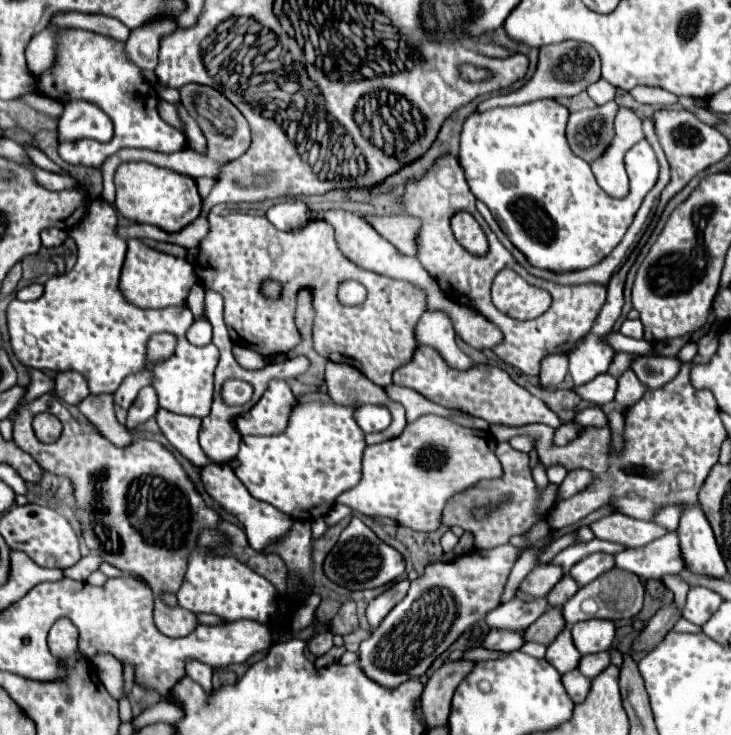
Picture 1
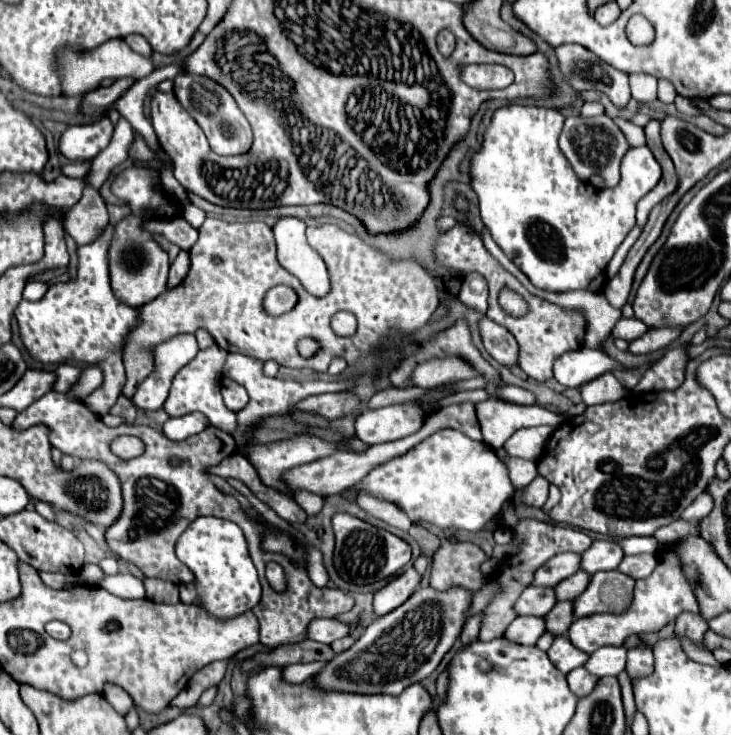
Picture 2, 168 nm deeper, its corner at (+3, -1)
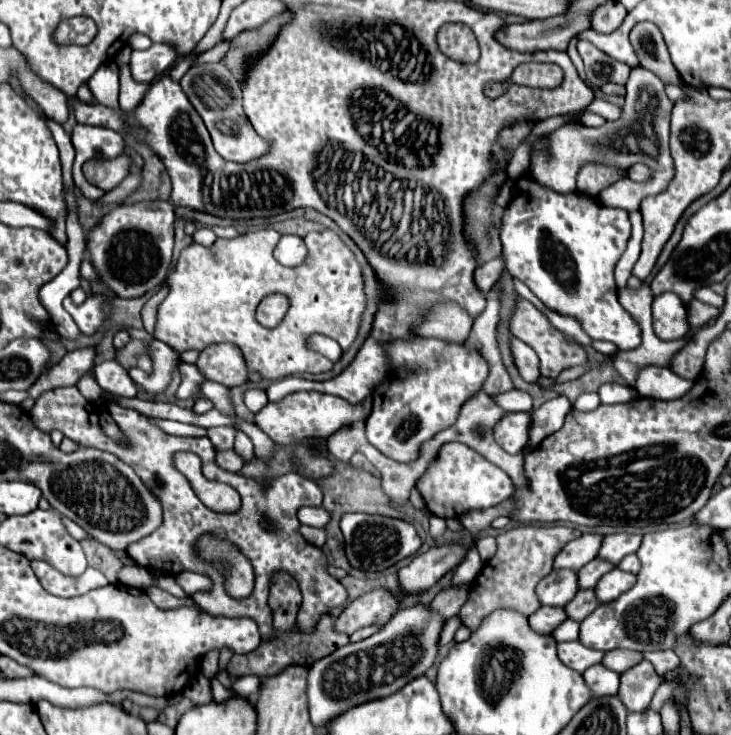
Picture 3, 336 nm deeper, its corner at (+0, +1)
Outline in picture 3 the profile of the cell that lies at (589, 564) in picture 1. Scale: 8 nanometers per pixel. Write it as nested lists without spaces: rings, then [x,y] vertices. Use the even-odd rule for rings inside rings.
[[[628,533],[606,535],[602,541],[602,547],[598,551],[598,557],[604,561],[612,561],[612,565],[618,565],[622,561],[622,557],[638,551],[640,541],[642,541],[640,535],[628,535]]]

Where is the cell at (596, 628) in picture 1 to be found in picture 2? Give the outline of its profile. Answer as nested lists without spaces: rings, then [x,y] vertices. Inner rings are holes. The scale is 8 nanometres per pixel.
[[[669,543],[659,553],[657,569],[649,577],[639,579],[635,583],[633,603],[623,613],[595,613],[595,615],[579,617],[569,627],[569,639],[575,647],[579,647],[585,653],[593,653],[593,651],[597,651],[599,647],[605,647],[605,645],[619,647],[619,645],[625,643],[625,639],[629,635],[645,637],[645,635],[661,631],[667,623],[675,621],[685,611],[699,613],[699,603],[697,603],[691,581],[685,577],[683,569],[681,569],[681,561],[679,561],[679,555],[677,555],[677,545]]]

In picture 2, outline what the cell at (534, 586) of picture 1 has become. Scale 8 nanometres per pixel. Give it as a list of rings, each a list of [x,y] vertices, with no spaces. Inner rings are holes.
[[[573,551],[559,553],[551,561],[547,561],[543,567],[539,567],[539,571],[535,573],[533,585],[555,587],[559,581],[563,581],[563,579],[571,577],[573,573],[577,573],[579,567],[581,567],[581,555],[577,555]]]

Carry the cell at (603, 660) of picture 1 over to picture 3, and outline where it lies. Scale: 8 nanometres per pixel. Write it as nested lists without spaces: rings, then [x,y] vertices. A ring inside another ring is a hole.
[[[612,649],[612,651],[604,653],[604,661],[602,661],[602,665],[604,665],[606,669],[616,671],[616,673],[624,673],[626,669],[634,667],[640,659],[642,659],[642,653],[638,653],[638,651]]]

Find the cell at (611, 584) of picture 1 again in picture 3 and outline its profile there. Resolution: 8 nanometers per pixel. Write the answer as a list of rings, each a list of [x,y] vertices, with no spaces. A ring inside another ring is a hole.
[[[616,567],[616,569],[608,571],[608,573],[598,581],[598,585],[594,587],[594,593],[596,593],[598,603],[610,603],[610,601],[614,601],[616,597],[620,597],[624,591],[628,591],[634,583],[636,583],[636,575],[624,573],[622,569]]]

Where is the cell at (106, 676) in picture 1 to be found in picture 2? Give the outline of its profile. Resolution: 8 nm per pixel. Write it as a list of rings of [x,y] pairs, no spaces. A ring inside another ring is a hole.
[[[105,687],[105,699],[107,699],[121,715],[125,715],[125,713],[133,707],[133,701],[129,699],[129,695],[125,695],[125,691],[121,691],[121,687]]]

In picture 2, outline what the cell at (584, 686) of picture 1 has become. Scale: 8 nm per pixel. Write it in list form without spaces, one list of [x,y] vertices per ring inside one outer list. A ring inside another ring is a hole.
[[[585,667],[573,669],[573,671],[567,675],[569,689],[571,689],[577,697],[587,697],[587,695],[595,689],[597,681],[599,681],[599,677],[597,677],[597,675],[591,675]]]

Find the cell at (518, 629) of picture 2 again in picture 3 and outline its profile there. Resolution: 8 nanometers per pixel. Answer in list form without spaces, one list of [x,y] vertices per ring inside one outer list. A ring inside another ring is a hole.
[[[540,607],[536,613],[532,613],[528,617],[528,623],[536,633],[550,635],[564,619],[566,619],[564,609],[560,609],[560,607]]]

